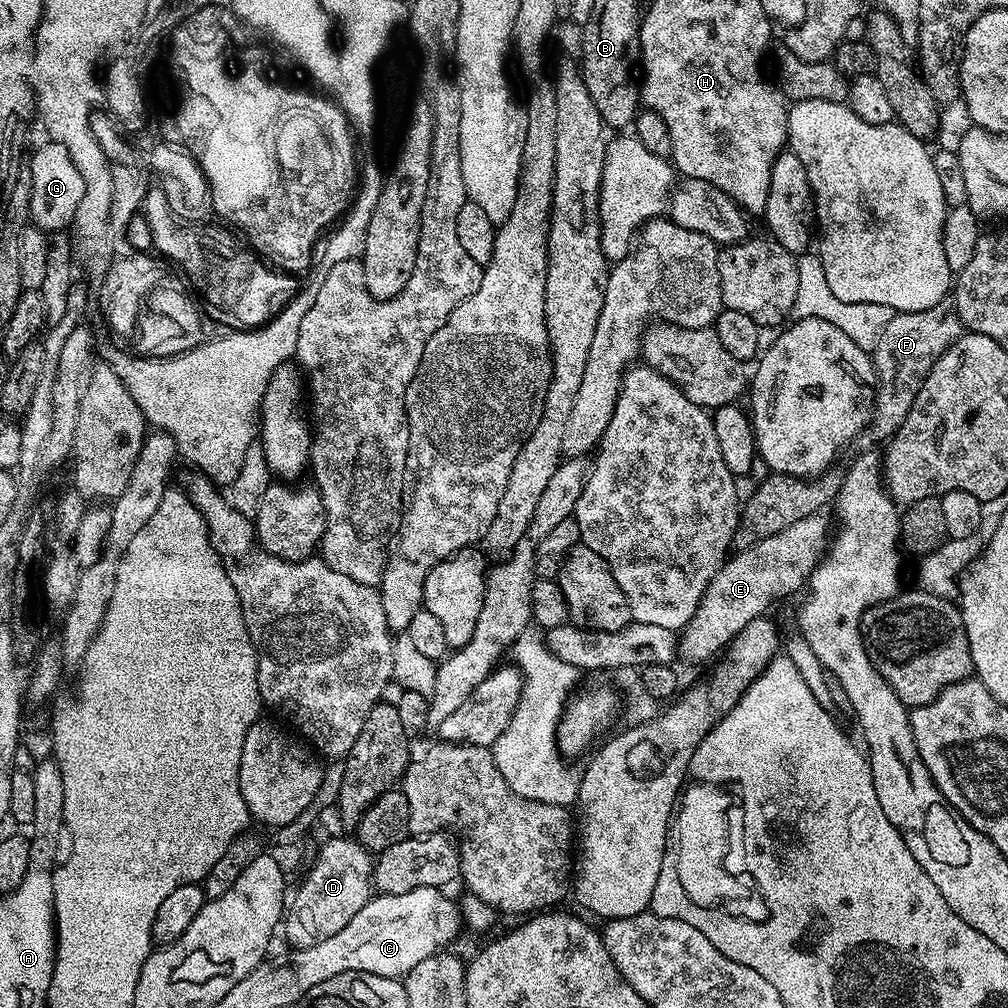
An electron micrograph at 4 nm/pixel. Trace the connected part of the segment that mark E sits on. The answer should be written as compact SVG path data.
M815 512L798 522L794 526L786 526L786 530L778 530L778 534L761 536L749 548L744 548L740 553L729 555L724 564L714 574L710 586L702 594L698 602L698 610L678 636L678 656L682 661L689 660L692 664L700 664L703 660L711 658L715 652L721 653L734 639L741 630L750 622L761 619L764 612L771 606L772 600L778 600L782 596L792 596L796 591L801 591L805 587L802 583L802 576L812 577L812 571L820 563L822 553L830 540L830 528L828 532L828 520L824 514Z

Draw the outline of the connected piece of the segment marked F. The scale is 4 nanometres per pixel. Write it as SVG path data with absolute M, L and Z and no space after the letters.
M951 303L930 306L930 310L897 312L890 318L886 330L870 353L876 371L876 387L872 401L872 418L868 427L856 437L857 449L868 450L891 440L906 418L926 374L938 362L941 354L962 335L960 316Z

